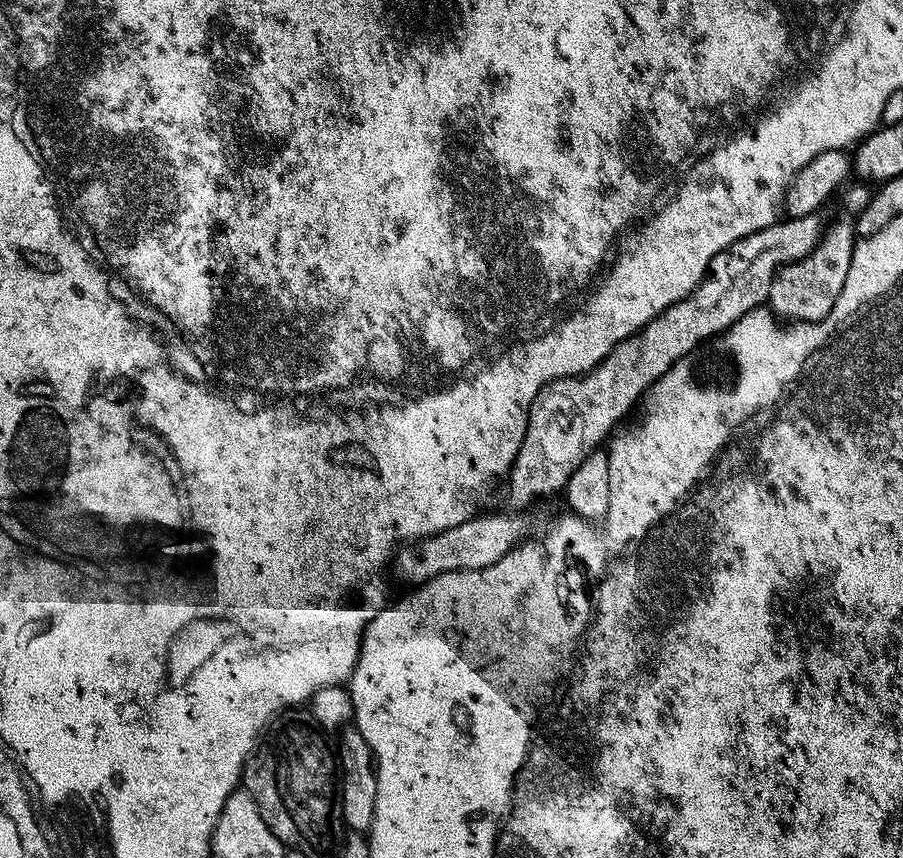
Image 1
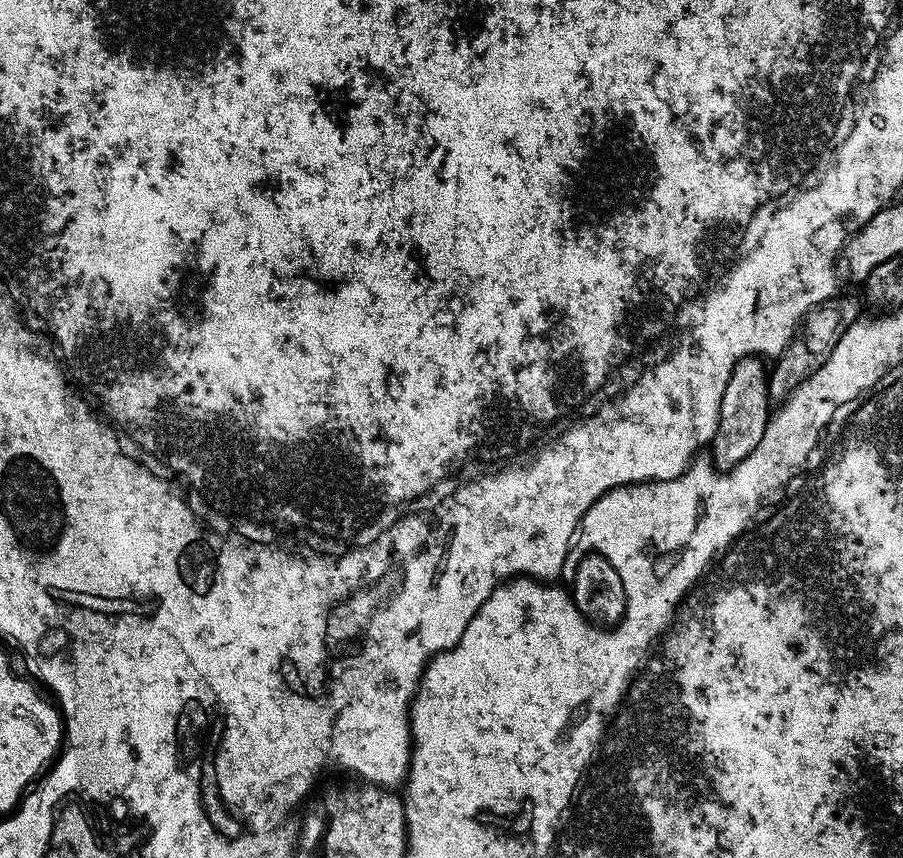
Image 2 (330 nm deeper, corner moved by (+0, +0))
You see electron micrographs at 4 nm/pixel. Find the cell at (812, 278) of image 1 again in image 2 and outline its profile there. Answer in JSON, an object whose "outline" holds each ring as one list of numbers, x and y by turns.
{"outline":[[759,355,742,358,730,374,726,382,726,390,722,394,722,406,716,433,710,441,710,459,712,465,721,472,731,472,738,462,742,462,762,442,766,434,766,426,770,419,770,401,768,398,769,369,764,368,765,361]]}

